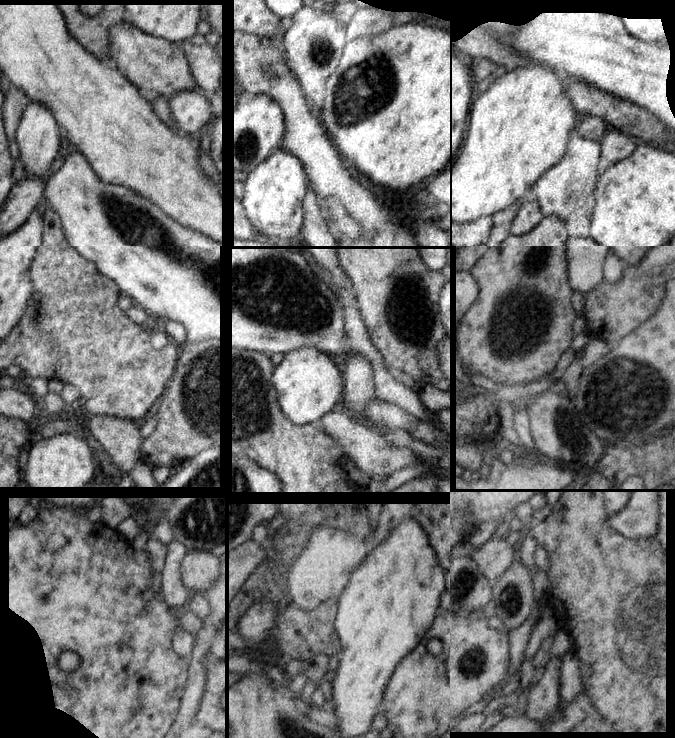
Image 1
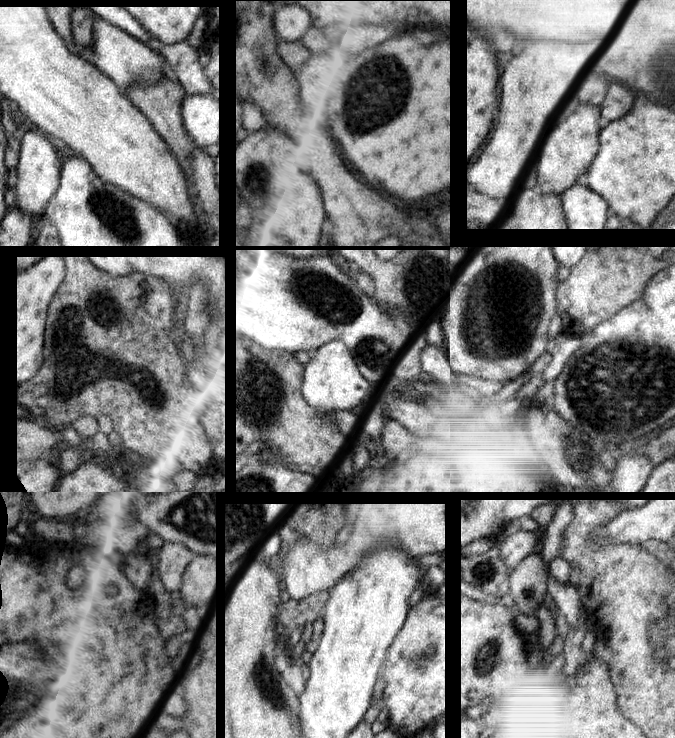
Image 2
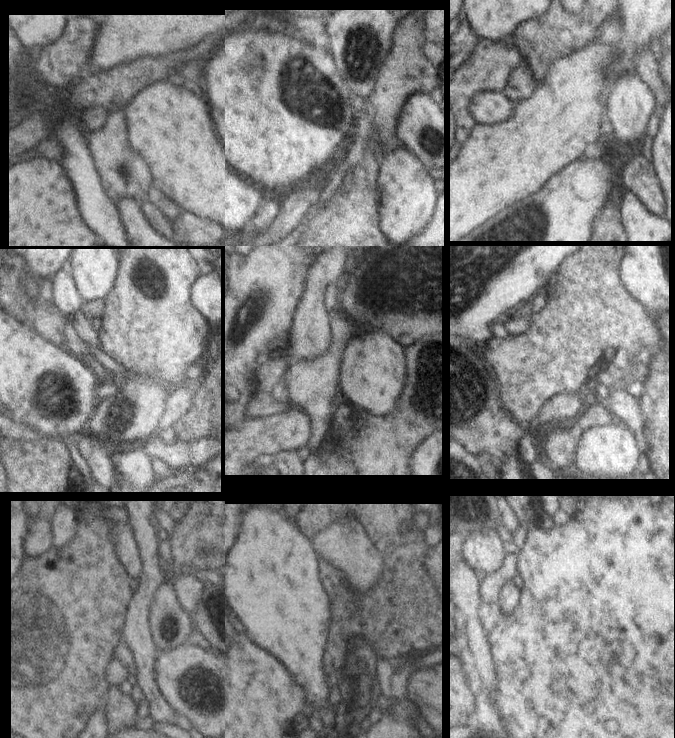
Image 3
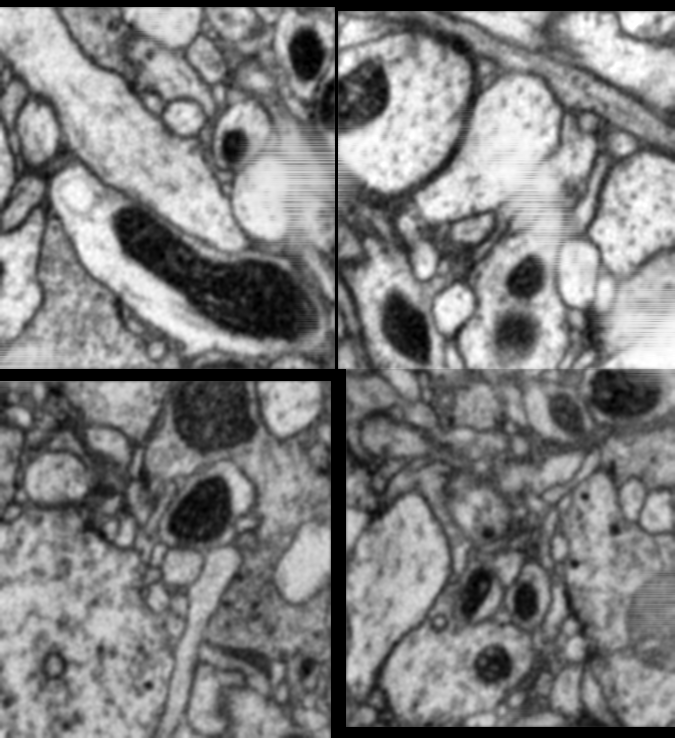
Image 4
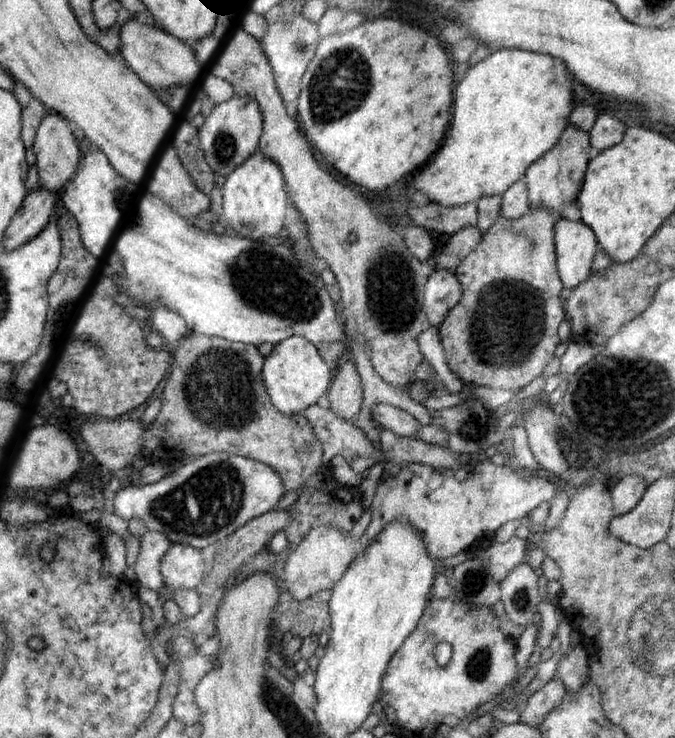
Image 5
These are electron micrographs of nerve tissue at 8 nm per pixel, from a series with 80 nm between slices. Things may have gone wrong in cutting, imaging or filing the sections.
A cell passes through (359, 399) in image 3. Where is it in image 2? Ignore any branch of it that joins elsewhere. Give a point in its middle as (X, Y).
(331, 382)

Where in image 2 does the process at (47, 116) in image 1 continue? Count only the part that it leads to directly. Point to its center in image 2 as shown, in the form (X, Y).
(38, 175)

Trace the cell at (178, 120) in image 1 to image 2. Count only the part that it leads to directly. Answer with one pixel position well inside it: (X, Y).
(205, 116)

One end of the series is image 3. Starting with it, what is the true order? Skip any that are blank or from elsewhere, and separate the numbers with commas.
3, 4, 1, 5, 2

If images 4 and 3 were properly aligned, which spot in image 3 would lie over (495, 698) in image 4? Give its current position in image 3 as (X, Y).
(198, 717)

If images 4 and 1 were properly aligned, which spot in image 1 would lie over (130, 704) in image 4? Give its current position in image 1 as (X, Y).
(146, 699)

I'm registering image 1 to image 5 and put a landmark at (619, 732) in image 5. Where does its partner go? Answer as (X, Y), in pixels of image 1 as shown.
(612, 727)

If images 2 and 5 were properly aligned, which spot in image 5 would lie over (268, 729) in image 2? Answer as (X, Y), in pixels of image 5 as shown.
(272, 727)

